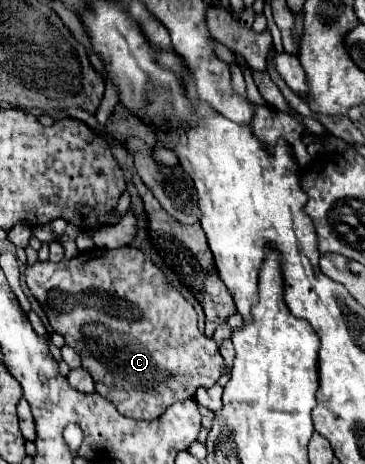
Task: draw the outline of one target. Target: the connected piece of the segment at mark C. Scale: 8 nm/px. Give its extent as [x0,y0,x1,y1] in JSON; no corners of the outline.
[27,249,225,421]

